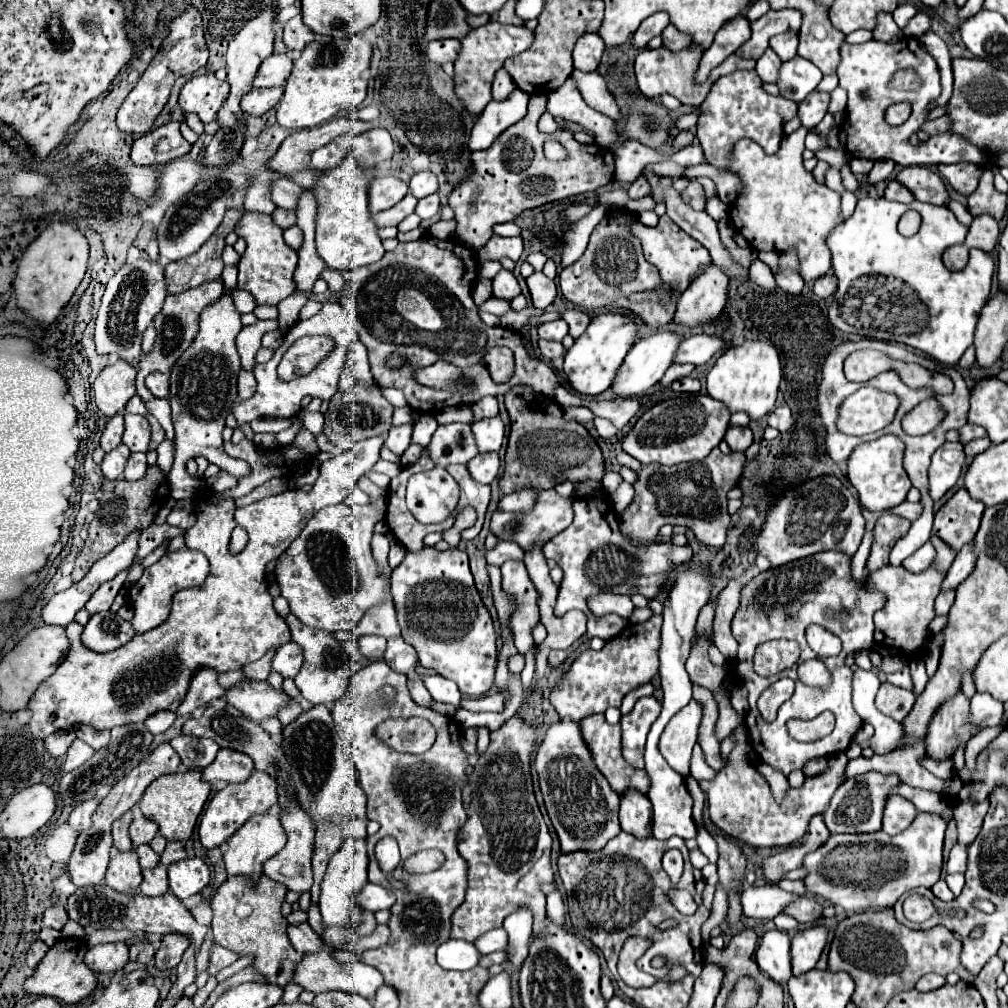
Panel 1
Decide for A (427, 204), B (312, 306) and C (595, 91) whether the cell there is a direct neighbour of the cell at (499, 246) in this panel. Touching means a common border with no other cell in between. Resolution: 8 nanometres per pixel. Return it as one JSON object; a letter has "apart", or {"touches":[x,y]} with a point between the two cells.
{"A":"apart","B":"apart","C":"apart"}

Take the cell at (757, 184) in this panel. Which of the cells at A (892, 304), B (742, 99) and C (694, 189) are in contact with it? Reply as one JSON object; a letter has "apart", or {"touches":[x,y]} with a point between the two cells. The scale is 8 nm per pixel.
{"A":{"touches":[827,245]},"B":{"touches":[758,145]},"C":"apart"}

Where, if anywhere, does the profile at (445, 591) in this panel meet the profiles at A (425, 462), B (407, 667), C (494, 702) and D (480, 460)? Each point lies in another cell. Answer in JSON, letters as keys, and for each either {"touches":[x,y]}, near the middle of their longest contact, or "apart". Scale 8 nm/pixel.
{"A":{"touches":[415,552]},"B":{"touches":[412,647]},"C":{"touches":[477,696]},"D":"apart"}

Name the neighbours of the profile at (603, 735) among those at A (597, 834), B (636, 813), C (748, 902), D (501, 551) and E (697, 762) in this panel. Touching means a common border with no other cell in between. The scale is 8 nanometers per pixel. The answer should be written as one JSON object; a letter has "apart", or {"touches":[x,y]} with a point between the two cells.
{"A":{"touches":[594,761]},"B":{"touches":[633,788]},"C":"apart","D":"apart","E":"apart"}

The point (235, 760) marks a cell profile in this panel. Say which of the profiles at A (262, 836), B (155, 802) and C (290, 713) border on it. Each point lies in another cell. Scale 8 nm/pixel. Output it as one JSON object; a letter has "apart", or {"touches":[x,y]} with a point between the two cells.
{"A":"apart","B":{"touches":[204,779]},"C":"apart"}

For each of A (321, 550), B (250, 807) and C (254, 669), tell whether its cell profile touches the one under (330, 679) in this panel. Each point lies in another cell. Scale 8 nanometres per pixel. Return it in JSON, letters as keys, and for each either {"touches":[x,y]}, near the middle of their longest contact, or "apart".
{"A":{"touches":[309,625]},"B":"apart","C":"apart"}

